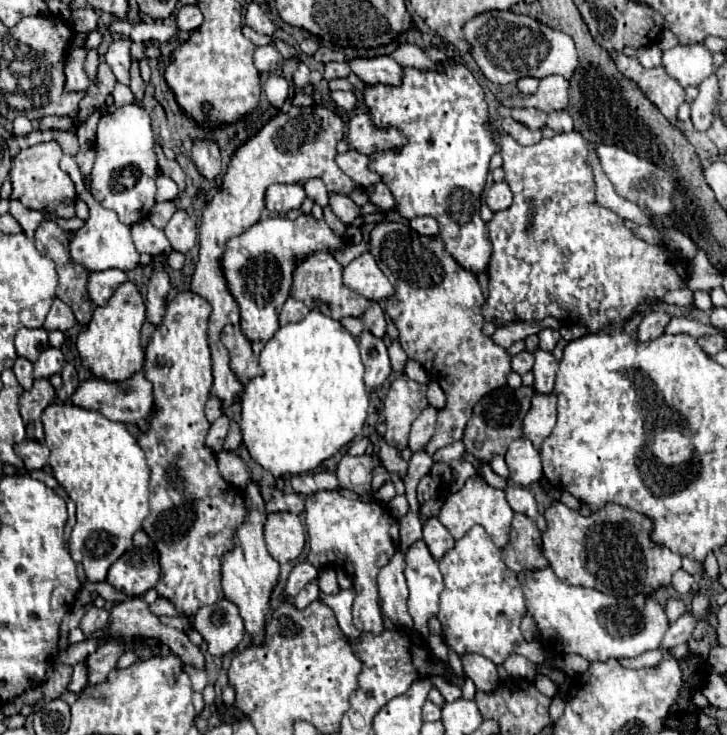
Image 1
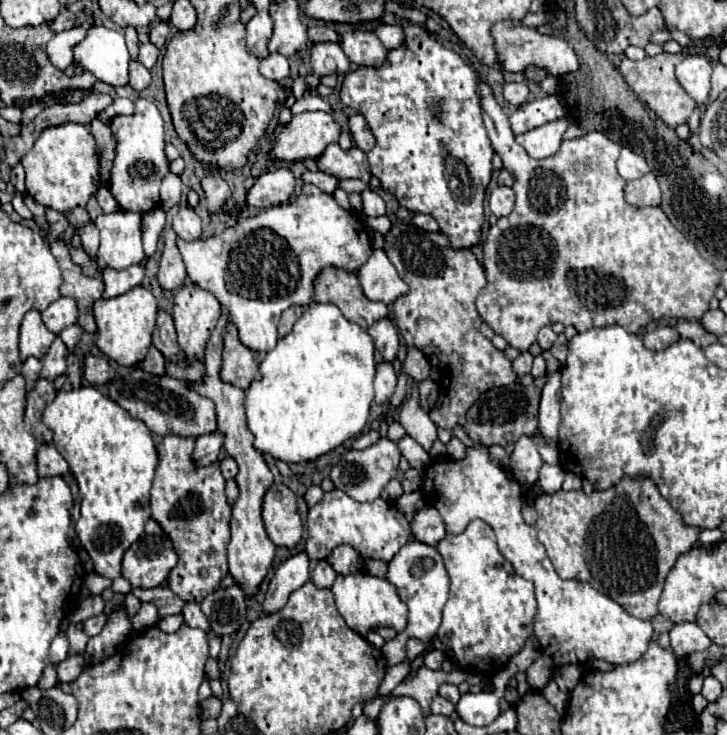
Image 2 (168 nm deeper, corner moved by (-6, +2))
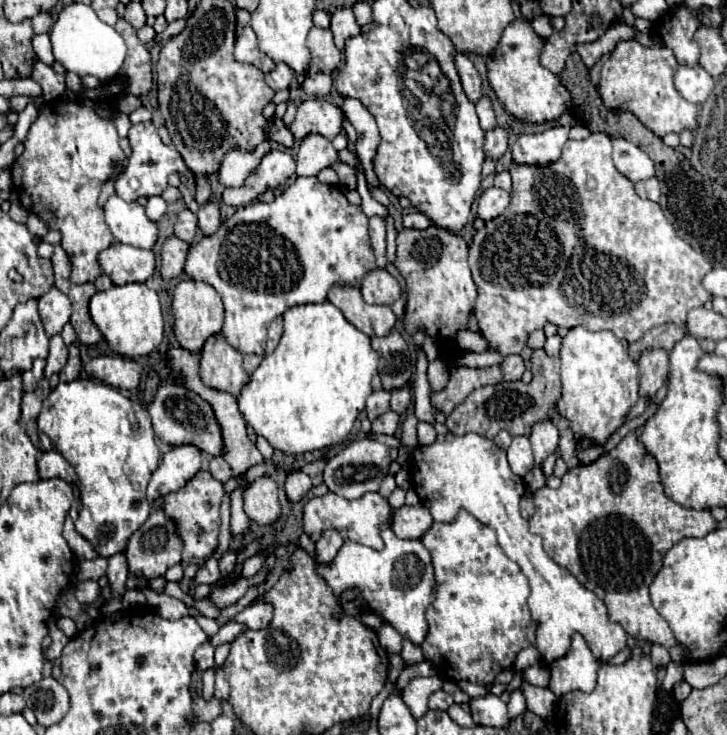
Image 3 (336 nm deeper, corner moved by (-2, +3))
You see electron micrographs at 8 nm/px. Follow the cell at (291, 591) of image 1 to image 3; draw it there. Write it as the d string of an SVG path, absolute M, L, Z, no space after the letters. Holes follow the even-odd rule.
M261 601L261 603L249 605L245 611L241 611L235 617L235 621L245 623L245 627L249 627L249 629L263 629L269 625L271 617L273 617L273 605L267 601Z

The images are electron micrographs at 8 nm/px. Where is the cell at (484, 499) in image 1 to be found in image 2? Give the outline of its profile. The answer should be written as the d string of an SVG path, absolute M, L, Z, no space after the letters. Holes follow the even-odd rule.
M467 446L465 458L461 460L445 458L431 462L425 470L423 498L439 510L449 534L461 534L475 518L481 518L493 528L501 554L513 564L519 576L531 580L535 586L535 636L541 652L551 656L555 666L581 664L591 658L611 664L635 662L647 650L653 636L649 620L629 616L617 602L597 592L589 582L563 580L557 576L543 544L537 540L537 530L525 524L521 516L521 484L509 474L509 470L491 462L487 446Z

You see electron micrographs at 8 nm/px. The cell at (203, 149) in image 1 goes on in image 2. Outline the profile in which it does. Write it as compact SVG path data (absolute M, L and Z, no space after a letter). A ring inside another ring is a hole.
M209 174L209 178L201 180L203 192L205 192L205 202L207 202L207 210L209 214L217 214L223 210L225 202L231 198L231 190L227 186L227 182L217 174Z

